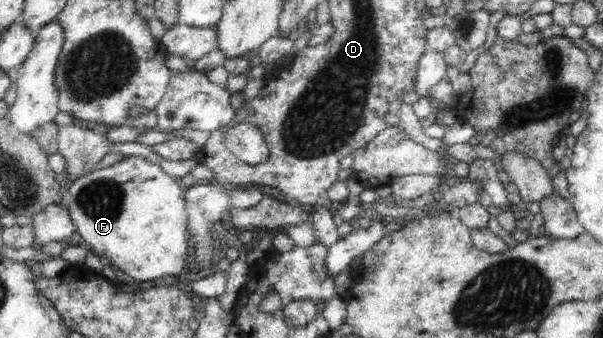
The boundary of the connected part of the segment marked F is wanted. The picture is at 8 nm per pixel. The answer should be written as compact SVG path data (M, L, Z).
M128 156L112 166L102 168L100 170L92 171L90 174L82 176L71 183L66 183L64 196L69 204L69 213L72 217L76 232L88 242L88 246L92 247L94 255L98 255L105 264L111 265L116 268L120 273L120 276L126 278L127 281L133 282L148 282L153 280L155 284L167 284L176 280L174 276L180 276L182 272L188 272L187 264L190 262L188 257L188 240L187 240L187 222L189 213L185 209L186 203L184 198L184 186L180 184L180 181L168 175L160 166L149 162L147 159L138 156Z

